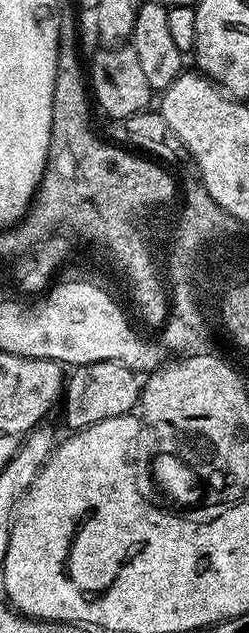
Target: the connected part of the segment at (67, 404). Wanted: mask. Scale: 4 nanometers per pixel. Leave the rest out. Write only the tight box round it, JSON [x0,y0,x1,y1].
[60,361,142,432]

